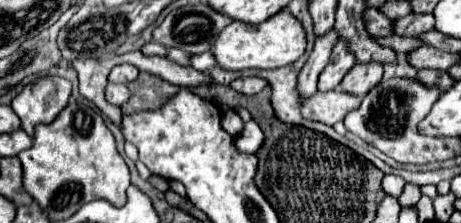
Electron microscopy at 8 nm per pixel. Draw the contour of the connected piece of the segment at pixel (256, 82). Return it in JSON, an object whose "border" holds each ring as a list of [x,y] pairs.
{"border":[[[247,77],[247,79],[235,79],[231,83],[231,89],[235,89],[237,93],[243,93],[243,95],[257,95],[263,91],[265,85],[267,85],[267,81],[263,81],[259,77]]]}

